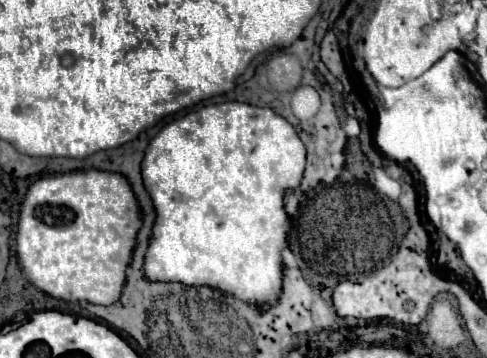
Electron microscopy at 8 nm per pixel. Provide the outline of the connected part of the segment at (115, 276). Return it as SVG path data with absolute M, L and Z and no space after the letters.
M98 170L44 176L32 182L18 214L16 254L24 276L42 292L66 302L92 302L108 306L122 294L126 268L132 258L134 238L140 228L140 212L128 180L120 174Z

